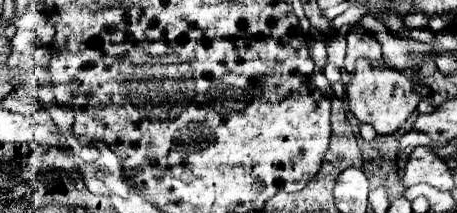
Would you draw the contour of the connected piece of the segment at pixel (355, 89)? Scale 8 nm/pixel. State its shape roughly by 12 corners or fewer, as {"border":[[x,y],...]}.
{"border":[[356,61],[348,109],[392,133],[430,95],[386,65]]}

